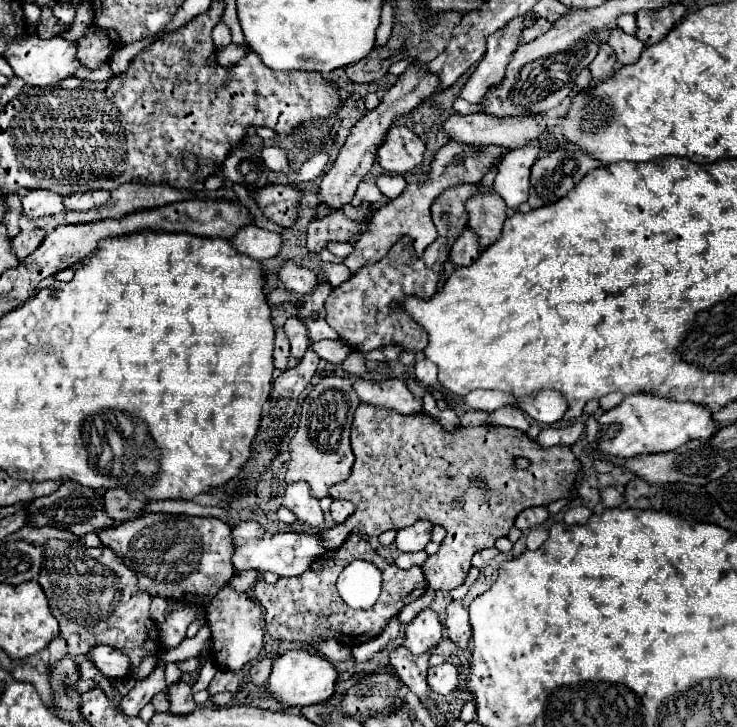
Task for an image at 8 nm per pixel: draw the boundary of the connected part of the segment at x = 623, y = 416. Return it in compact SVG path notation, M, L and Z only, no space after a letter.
M655 392L627 396L619 406L599 418L599 450L609 456L631 458L637 454L671 452L689 440L707 440L717 432L711 410L693 402L675 402Z

